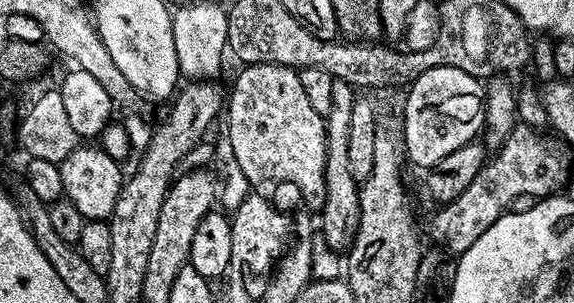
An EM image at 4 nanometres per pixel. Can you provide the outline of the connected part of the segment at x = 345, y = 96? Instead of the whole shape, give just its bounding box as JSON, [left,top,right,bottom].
[319,79,359,250]

